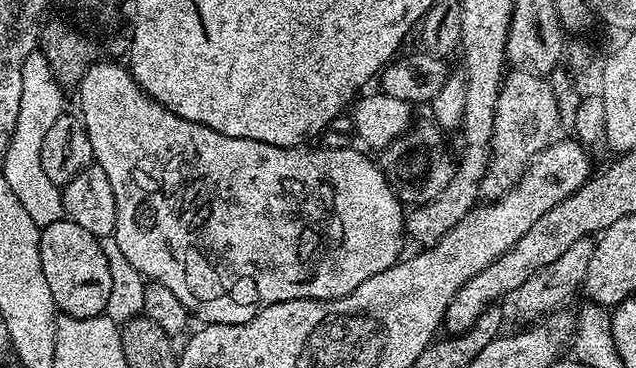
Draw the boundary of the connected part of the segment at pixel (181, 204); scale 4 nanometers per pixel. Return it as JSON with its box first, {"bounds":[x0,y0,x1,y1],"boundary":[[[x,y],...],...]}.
{"bounds":[79,60,406,324],"boundary":[[[117,60],[94,61],[83,76],[79,93],[79,117],[85,123],[87,136],[91,140],[94,163],[107,172],[107,180],[111,180],[111,192],[115,192],[117,227],[111,236],[129,263],[148,281],[171,288],[171,292],[183,300],[194,319],[202,318],[200,321],[205,324],[243,324],[250,322],[260,310],[271,304],[296,298],[342,298],[355,292],[363,280],[371,280],[371,276],[391,268],[402,257],[401,234],[403,238],[406,233],[403,203],[390,188],[380,165],[374,159],[372,162],[367,155],[357,150],[316,150],[313,144],[283,147],[263,144],[259,140],[223,136],[203,124],[183,120],[183,116],[175,116],[163,108],[163,104],[150,98],[128,69]]]}

